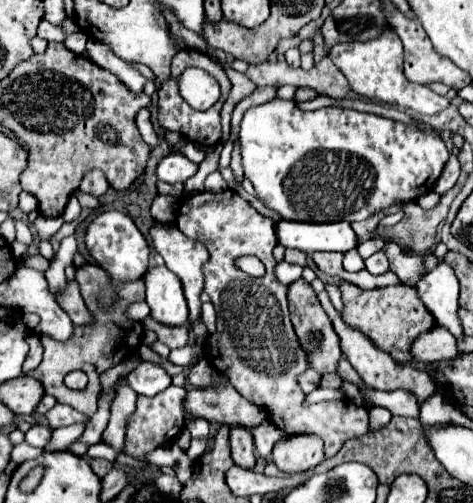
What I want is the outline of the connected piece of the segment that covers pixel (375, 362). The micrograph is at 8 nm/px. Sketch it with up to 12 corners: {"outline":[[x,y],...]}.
{"outline":[[326,292],[318,294],[340,336],[342,354],[374,390],[436,392],[428,372],[398,364],[348,326]]}

